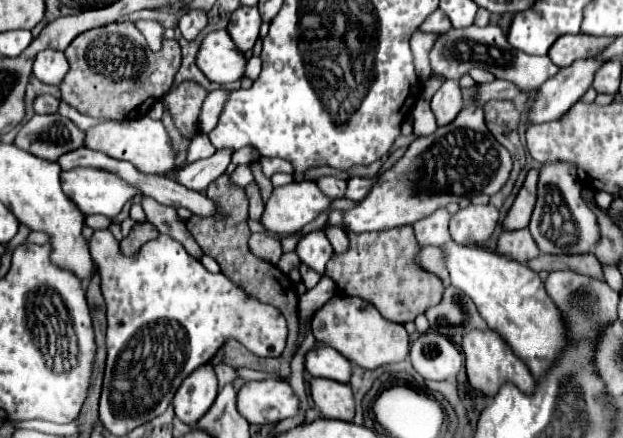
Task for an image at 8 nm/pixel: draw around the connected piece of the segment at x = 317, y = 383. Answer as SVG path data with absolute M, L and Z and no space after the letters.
M312 379L310 389L314 405L324 417L340 421L354 419L354 395L350 385L332 379Z

